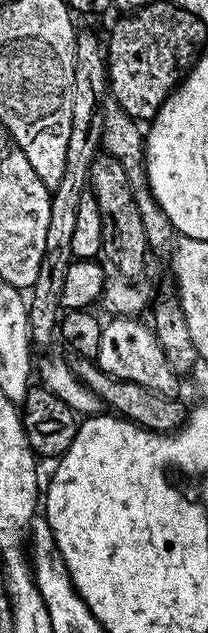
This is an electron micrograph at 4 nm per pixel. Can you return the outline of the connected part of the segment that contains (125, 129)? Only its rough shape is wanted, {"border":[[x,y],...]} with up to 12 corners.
{"border":[[110,98],[101,148],[125,170],[152,253],[177,233],[147,185],[145,132]]}

